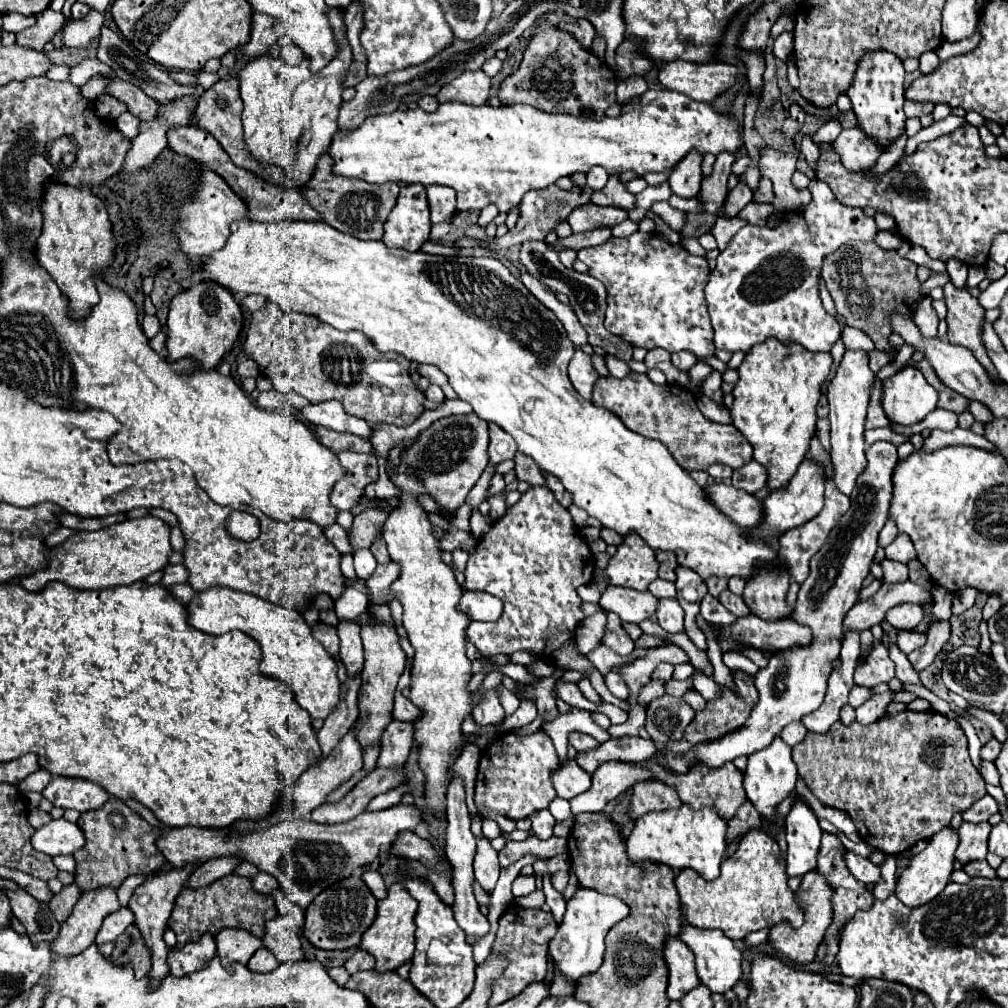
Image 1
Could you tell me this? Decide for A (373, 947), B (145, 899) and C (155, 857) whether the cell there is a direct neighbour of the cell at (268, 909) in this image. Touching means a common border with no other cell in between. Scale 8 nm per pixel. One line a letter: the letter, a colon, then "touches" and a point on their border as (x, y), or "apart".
A: apart
B: touches (172, 907)
C: apart

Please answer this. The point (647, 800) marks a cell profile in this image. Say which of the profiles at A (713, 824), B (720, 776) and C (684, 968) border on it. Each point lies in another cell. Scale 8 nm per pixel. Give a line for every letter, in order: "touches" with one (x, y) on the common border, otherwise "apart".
A: touches (658, 811)
B: touches (672, 788)
C: apart

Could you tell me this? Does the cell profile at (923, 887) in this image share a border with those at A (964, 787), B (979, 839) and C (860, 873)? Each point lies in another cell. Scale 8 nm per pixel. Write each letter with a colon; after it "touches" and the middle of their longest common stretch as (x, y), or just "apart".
A: touches (938, 831)
B: touches (957, 844)
C: apart

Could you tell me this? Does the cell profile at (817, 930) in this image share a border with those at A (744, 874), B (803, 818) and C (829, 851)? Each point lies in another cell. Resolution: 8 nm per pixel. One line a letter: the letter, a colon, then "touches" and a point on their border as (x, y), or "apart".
A: touches (786, 921)
B: touches (809, 872)
C: touches (829, 901)

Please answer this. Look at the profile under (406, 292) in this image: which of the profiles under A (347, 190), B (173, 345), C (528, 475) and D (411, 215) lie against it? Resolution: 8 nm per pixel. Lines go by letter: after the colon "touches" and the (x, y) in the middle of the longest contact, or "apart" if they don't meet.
A: touches (347, 233)
B: touches (217, 283)
C: touches (532, 460)
D: touches (397, 248)

